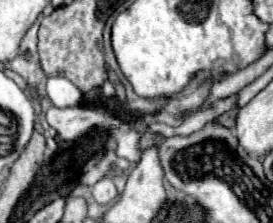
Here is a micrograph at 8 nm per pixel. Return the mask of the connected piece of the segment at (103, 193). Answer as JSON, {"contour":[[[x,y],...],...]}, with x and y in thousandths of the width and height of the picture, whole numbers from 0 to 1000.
{"contour":[[[388,798],[388,807],[366,807],[359,825],[344,825],[337,870],[344,870],[344,897],[352,897],[359,915],[403,915],[403,906],[425,897],[425,879],[432,879],[410,798]]]}

